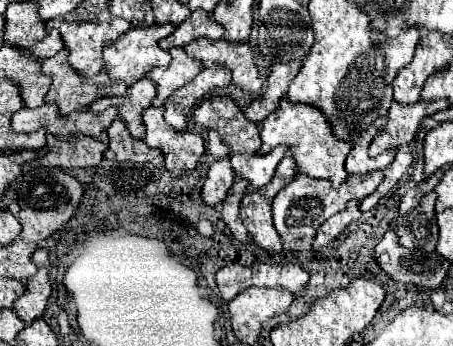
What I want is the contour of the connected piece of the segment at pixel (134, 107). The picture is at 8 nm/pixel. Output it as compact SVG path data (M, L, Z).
M142 78L138 82L134 82L128 92L120 98L114 98L110 106L118 108L118 116L120 120L126 124L126 128L130 130L132 138L140 138L144 136L144 126L142 126L142 112L150 106L150 102L154 100L154 82L148 78Z

